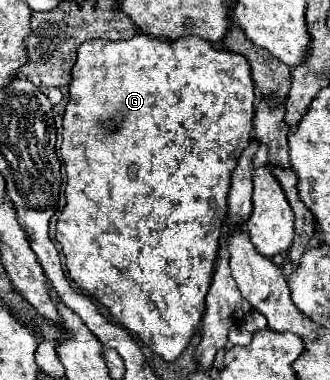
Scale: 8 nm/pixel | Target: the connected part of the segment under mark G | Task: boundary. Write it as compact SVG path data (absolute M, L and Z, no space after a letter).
M137 34L131 40L89 40L79 46L77 62L71 70L73 80L69 84L69 104L63 116L63 144L61 156L67 170L67 186L65 186L65 210L57 220L57 242L61 252L65 254L65 266L75 280L75 284L87 294L95 296L111 316L121 322L129 332L135 332L139 340L149 346L153 352L163 356L167 362L179 358L179 354L187 348L195 328L201 322L205 312L205 294L211 284L221 226L227 216L227 192L231 186L231 172L237 166L239 144L243 150L249 146L253 116L255 116L255 84L251 78L251 66L245 56L217 50L211 42L205 42L199 36L183 36L175 42L151 38L147 34Z

